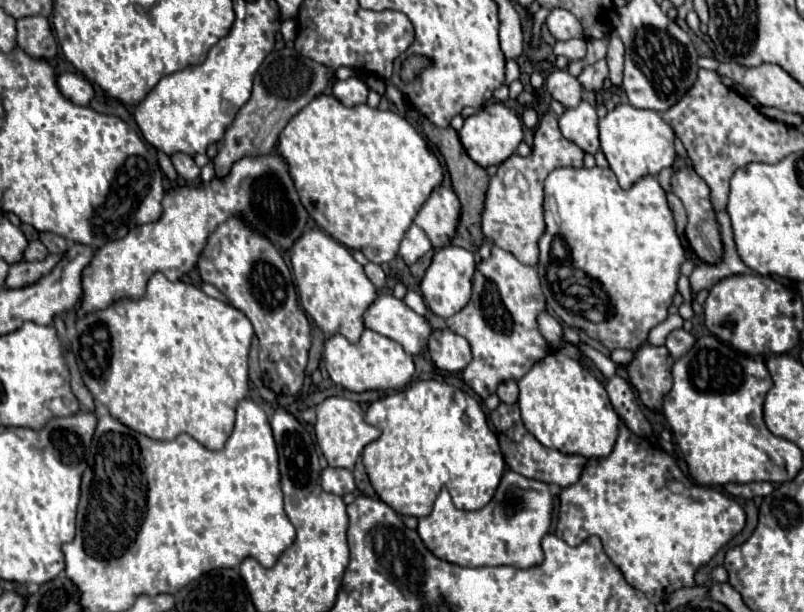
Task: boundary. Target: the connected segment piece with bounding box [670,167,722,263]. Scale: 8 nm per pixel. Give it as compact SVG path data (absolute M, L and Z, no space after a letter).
M680 167L672 175L670 183L672 183L672 193L676 193L680 197L680 201L684 203L686 215L688 215L686 239L688 239L692 251L704 263L720 263L722 261L722 239L720 239L720 231L718 231L718 225L714 219L714 207L710 203L710 189L708 189L706 181L692 167Z

